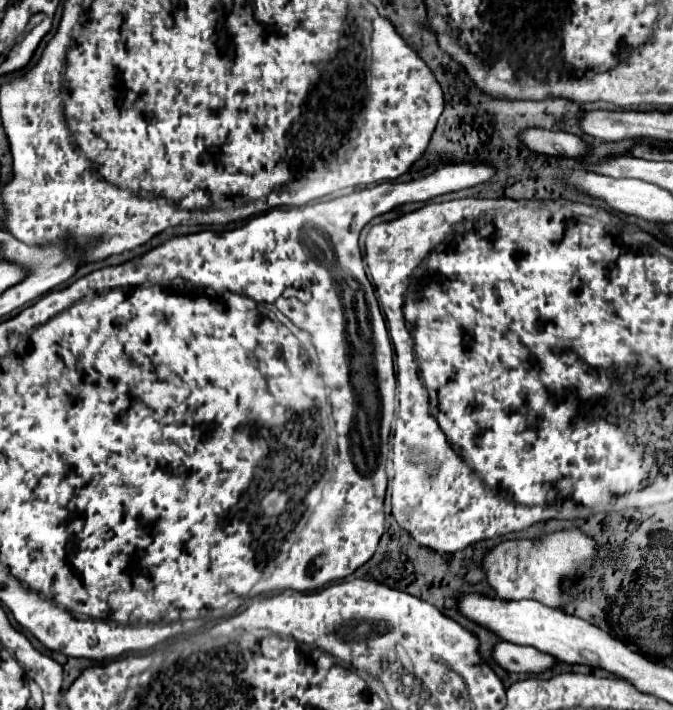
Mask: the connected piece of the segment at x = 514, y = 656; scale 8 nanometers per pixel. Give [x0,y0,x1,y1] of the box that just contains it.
[491,641,555,673]

